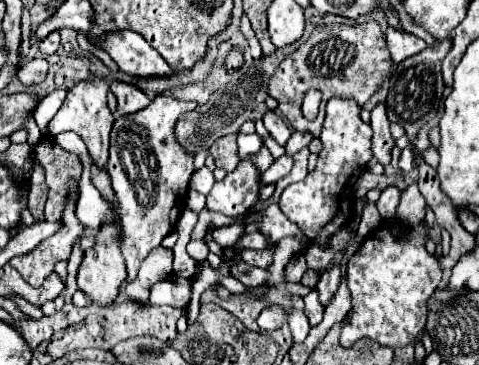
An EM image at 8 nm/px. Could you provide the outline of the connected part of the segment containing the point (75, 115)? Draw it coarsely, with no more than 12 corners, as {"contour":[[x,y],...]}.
{"contour":[[109,82],[75,84],[47,126],[73,130],[93,164],[107,166],[113,114]]}

